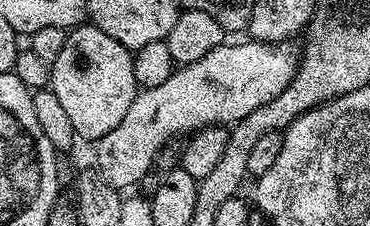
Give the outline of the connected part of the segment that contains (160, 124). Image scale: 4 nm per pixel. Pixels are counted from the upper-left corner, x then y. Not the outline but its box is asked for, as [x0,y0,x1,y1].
[96,41,299,189]

